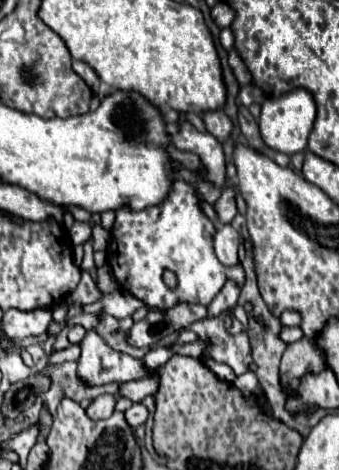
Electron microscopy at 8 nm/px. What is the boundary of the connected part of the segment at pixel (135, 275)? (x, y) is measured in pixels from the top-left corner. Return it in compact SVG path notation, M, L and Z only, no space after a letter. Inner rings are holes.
M173 179L167 197L159 205L143 211L133 211L127 205L119 207L111 229L107 263L119 289L145 301L151 309L173 307L177 301L209 305L227 281L233 281L239 287L245 283L243 267L231 269L219 263L213 251L213 235L215 225L201 209L197 187L183 179ZM165 269L173 271L179 279L175 291L163 283Z

